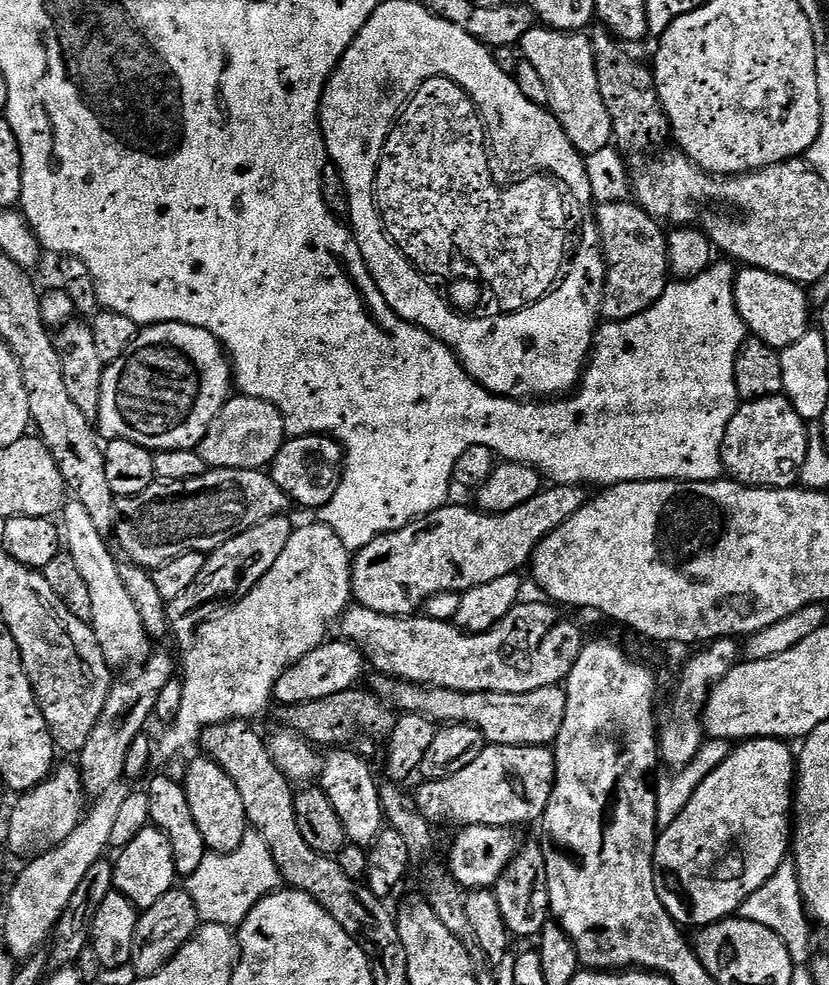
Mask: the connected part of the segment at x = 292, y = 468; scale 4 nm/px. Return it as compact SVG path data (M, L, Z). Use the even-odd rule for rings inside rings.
M293 436L285 439L282 450L278 450L270 465L270 475L293 505L327 509L344 478L344 449L331 436Z

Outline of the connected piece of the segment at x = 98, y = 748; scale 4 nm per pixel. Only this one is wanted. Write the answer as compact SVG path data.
M153 651L144 661L137 676L129 678L125 684L113 683L108 691L106 706L102 706L102 714L98 718L98 726L94 726L93 733L86 742L86 746L78 754L80 776L84 779L84 790L89 797L95 798L106 794L110 786L121 783L125 779L126 754L134 738L138 738L153 719L158 702L158 694L166 682L174 678L174 671L178 664L171 660L164 652Z

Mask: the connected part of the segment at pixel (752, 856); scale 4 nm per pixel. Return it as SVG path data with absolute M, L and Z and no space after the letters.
M745 740L739 746L733 747L720 766L701 782L693 796L686 802L685 808L668 828L663 829L656 838L656 889L658 898L662 898L662 906L674 918L676 923L688 930L699 930L707 924L735 917L740 911L745 899L759 890L782 866L790 852L790 821L794 816L794 781L798 775L798 760L791 752L789 745L782 740Z

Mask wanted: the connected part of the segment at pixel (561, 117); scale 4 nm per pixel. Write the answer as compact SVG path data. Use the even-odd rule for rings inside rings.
M531 28L518 45L523 59L538 70L542 82L546 82L547 107L556 121L566 130L566 138L585 157L611 145L614 137L610 110L602 102L602 90L598 90L598 70L594 70L594 50L591 39L583 31L555 32L553 28Z

